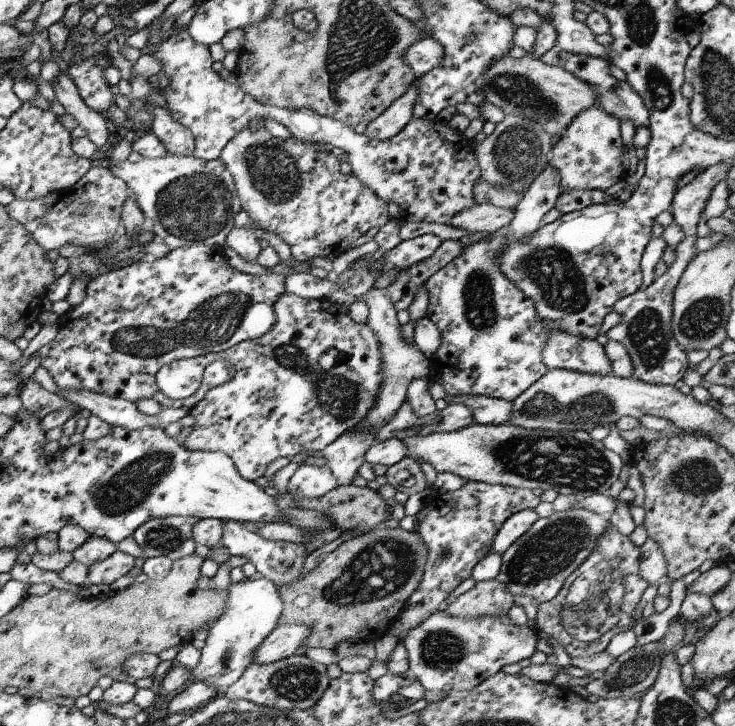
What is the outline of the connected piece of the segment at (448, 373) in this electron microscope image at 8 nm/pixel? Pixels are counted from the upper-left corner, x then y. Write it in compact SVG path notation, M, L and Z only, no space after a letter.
M547 163L519 200L509 224L465 246L456 258L425 282L428 298L425 317L441 334L441 344L432 358L445 369L440 385L447 395L482 395L511 403L548 372L541 362L547 336L533 300L523 296L521 290L501 274L497 256L511 242L531 236L559 194L559 174Z

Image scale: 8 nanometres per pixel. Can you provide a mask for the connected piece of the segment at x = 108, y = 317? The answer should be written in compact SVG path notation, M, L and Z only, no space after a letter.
M201 243L171 249L162 258L139 260L88 282L81 304L58 316L57 335L36 351L39 365L47 370L59 390L87 390L131 403L140 399L153 399L161 407L191 409L211 390L211 384L203 384L203 394L195 394L195 398L169 399L155 386L157 370L189 356L217 353L263 336L273 327L273 304L277 296L284 292L284 278L281 274L262 273L254 276L239 272L227 264L221 250Z

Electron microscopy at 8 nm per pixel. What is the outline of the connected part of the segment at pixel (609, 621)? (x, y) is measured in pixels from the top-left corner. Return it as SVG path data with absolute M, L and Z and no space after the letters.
M609 526L599 536L591 554L563 580L557 595L538 605L535 619L538 635L557 640L566 656L572 658L605 651L613 636L633 630L635 621L631 615L648 586L638 576L639 558L639 547Z

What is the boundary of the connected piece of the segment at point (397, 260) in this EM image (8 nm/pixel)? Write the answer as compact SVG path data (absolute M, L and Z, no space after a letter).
M423 234L413 240L403 240L391 250L387 250L382 256L387 266L398 268L398 272L407 270L409 266L429 258L441 244L439 236L433 234Z

